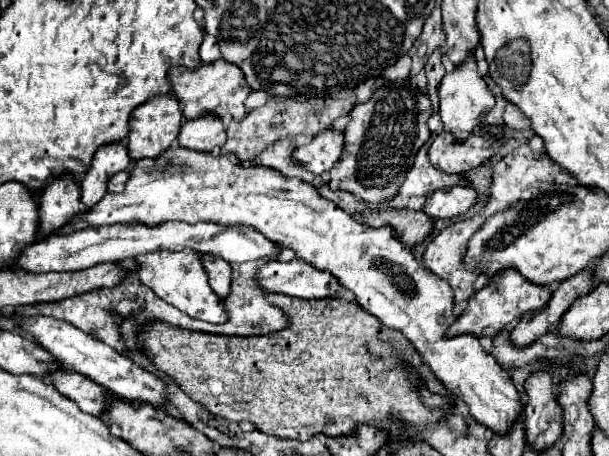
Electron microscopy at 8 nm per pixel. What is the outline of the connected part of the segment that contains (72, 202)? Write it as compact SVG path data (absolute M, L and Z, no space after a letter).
M57 176L41 194L39 200L39 230L41 234L57 232L61 226L69 224L75 214L81 214L83 200L75 176Z

